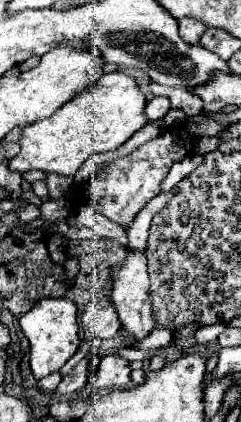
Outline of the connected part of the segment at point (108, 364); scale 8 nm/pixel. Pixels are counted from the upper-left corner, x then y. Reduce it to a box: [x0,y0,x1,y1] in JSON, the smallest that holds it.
[89,356,131,390]

